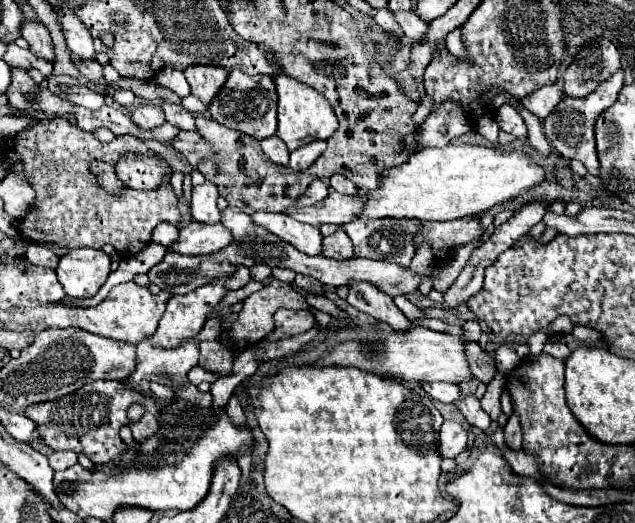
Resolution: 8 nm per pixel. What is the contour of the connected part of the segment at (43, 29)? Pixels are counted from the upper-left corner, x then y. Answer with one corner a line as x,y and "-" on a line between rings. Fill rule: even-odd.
25,18
23,26
21,26
21,36
29,42
29,50
35,56
53,62
53,44
51,44
51,36
49,36
49,30
45,24
41,24
33,18

